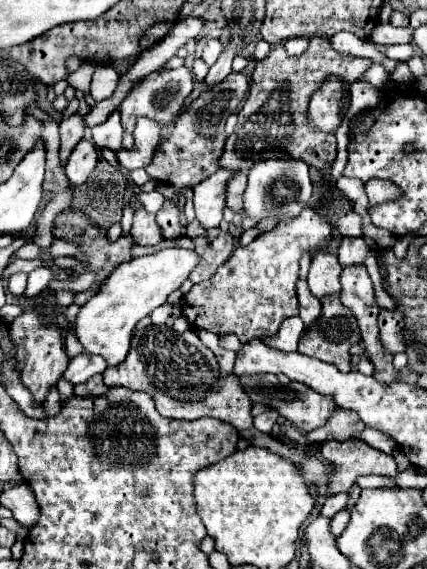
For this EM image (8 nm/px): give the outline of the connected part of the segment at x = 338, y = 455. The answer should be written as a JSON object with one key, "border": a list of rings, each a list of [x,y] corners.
{"border":[[[359,439],[325,441],[319,453],[327,463],[333,465],[333,473],[329,477],[325,495],[349,491],[355,479],[361,475],[383,475],[383,477],[397,475],[397,465],[391,455],[381,453]]]}

